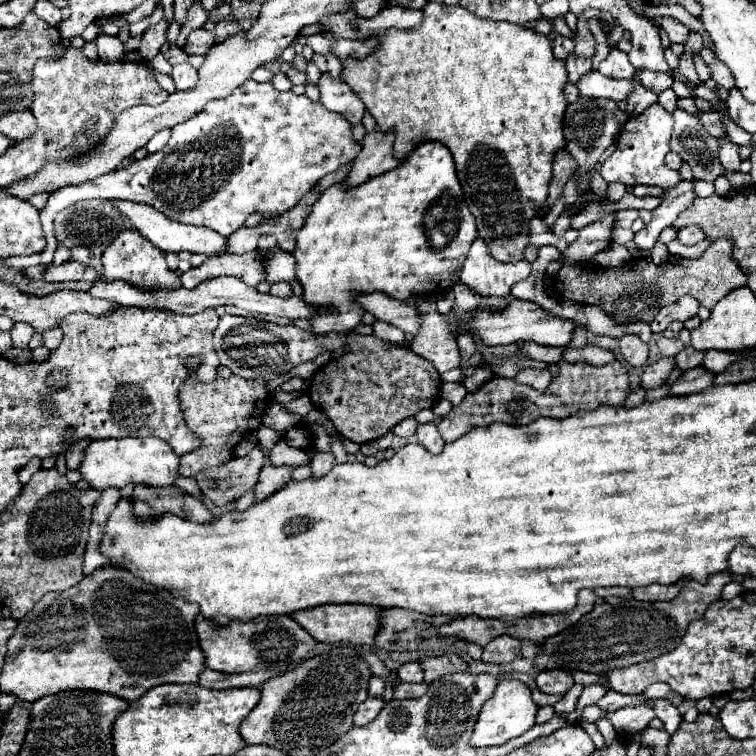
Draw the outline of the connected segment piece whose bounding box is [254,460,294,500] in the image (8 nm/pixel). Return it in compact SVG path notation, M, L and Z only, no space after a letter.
M266 460L264 468L260 472L260 480L254 486L256 500L264 500L266 496L280 490L282 484L286 484L292 478L292 472L294 472L294 466L274 466Z

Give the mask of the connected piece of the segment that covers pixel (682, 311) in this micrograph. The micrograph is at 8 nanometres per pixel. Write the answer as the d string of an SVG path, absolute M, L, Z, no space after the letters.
M682 296L682 298L678 298L676 304L668 304L668 306L660 308L660 312L656 314L656 318L650 324L652 332L660 334L660 332L666 330L666 326L670 322L674 322L674 320L684 322L684 320L692 318L694 314L698 314L698 308L700 308L700 304L698 304L698 300L694 300L694 296Z

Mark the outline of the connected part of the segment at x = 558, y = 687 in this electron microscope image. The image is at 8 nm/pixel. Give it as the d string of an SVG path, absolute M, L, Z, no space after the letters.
M548 670L548 672L540 672L536 676L536 684L546 694L562 696L574 686L574 678L572 678L572 674L562 672L562 670Z

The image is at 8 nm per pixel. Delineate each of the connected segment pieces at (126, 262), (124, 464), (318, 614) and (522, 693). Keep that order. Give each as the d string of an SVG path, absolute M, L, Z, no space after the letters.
M122 230L112 240L112 244L102 254L102 276L106 282L112 280L128 280L138 288L180 288L178 274L172 272L166 264L166 252L154 248L144 236L136 230Z
M118 438L118 440L90 440L84 450L78 472L90 488L124 488L126 484L146 484L146 486L170 486L180 478L180 458L174 454L170 444L160 438Z
M325 604L318 608L310 608L306 612L298 612L292 618L302 624L310 636L314 636L322 644L338 644L350 642L354 646L372 646L380 628L382 610L375 606L360 604Z
M500 680L496 686L494 696L482 706L478 722L474 726L474 734L470 738L470 744L480 748L480 746L500 746L506 744L508 740L522 736L534 726L538 712L538 704L532 700L530 688L520 682L520 680Z

